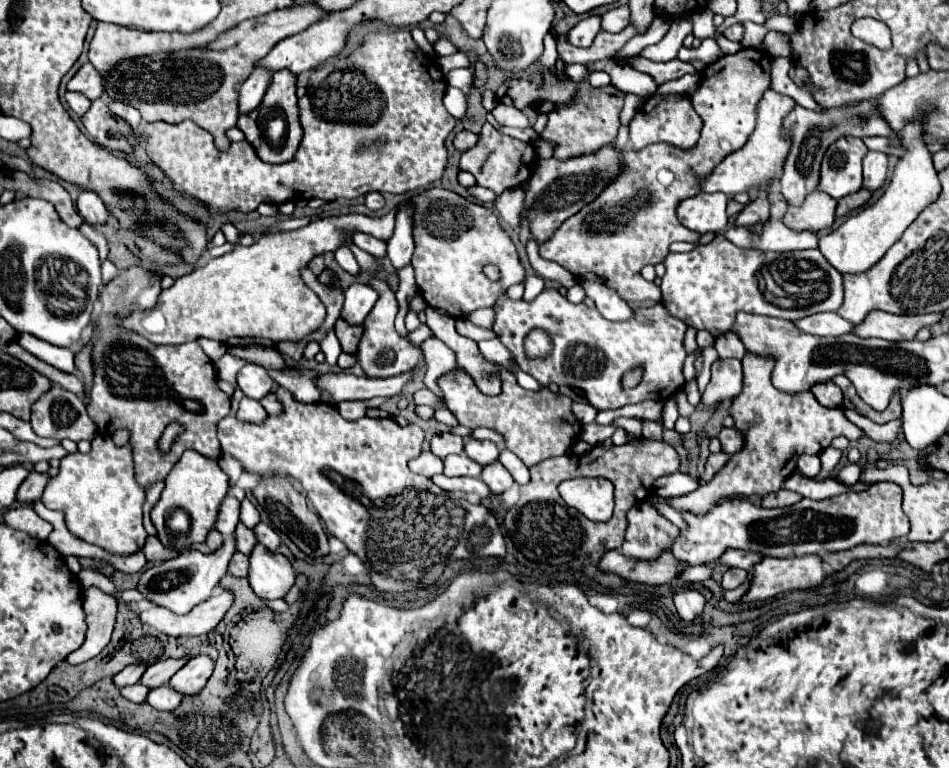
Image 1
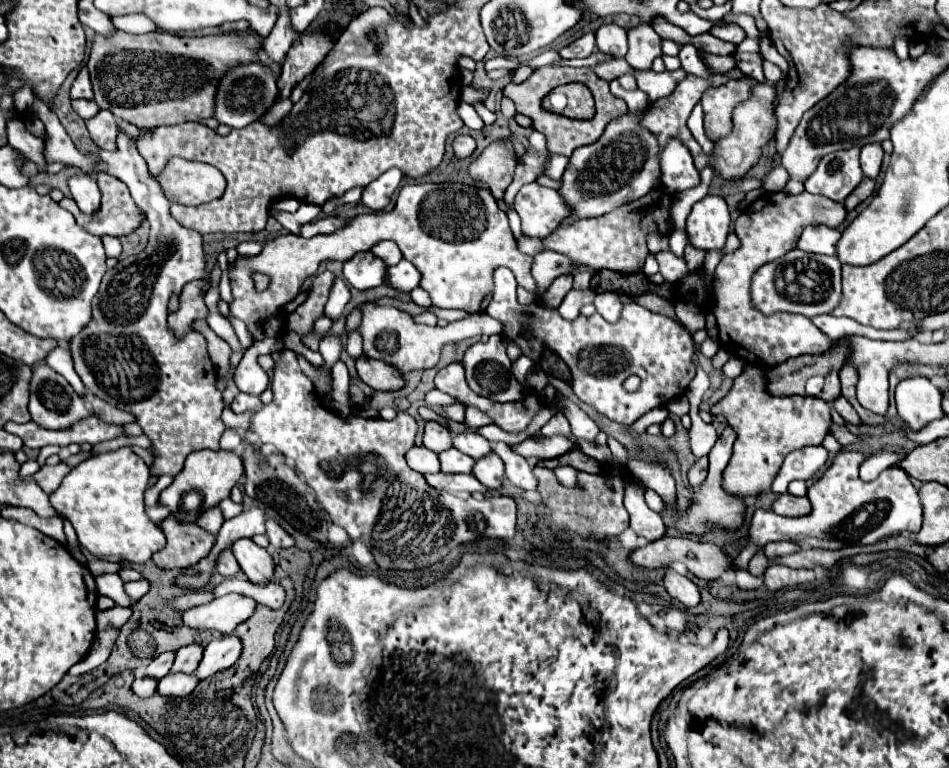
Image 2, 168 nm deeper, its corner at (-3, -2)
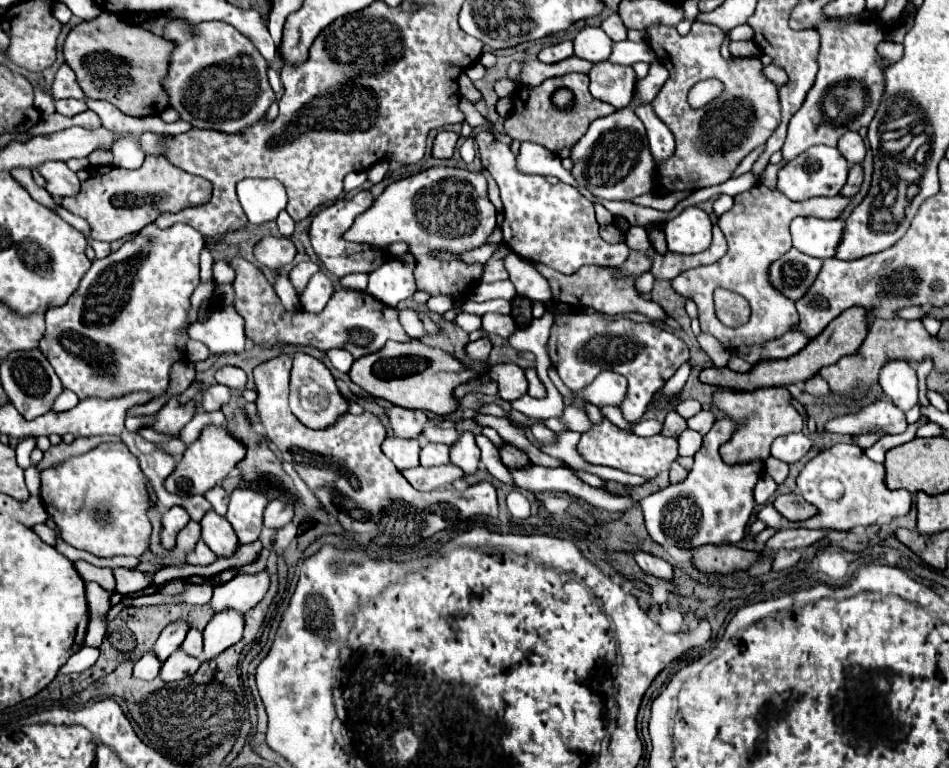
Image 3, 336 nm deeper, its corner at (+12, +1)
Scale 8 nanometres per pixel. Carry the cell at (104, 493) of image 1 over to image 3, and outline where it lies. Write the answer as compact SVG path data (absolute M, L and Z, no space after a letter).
M122 441L102 443L84 455L70 457L52 469L44 469L40 479L44 507L64 541L72 547L84 549L96 557L140 557L148 549L152 527L146 517L146 477L142 475L136 457Z

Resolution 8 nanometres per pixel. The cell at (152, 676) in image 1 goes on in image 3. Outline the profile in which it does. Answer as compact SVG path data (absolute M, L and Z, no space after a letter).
M190 629L188 637L184 639L184 645L180 645L180 651L188 653L192 657L200 657L202 655L202 631Z

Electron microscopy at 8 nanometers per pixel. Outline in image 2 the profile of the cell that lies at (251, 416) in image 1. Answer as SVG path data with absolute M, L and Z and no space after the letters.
M237 394L235 400L231 402L231 410L235 414L241 414L241 412L247 412L247 410L259 410L263 406L263 402L259 400L259 396L253 396L253 394Z

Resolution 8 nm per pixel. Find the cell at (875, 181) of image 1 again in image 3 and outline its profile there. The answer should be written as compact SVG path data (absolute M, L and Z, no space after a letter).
M848 131L840 141L838 141L838 151L844 155L844 159L850 163L850 165L858 165L862 163L864 159L864 153L866 153L866 147L864 147L864 141L858 133L854 131Z

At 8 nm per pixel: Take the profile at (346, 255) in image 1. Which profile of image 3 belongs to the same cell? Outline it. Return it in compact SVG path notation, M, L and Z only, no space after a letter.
M350 273L348 277L342 277L340 283L342 283L342 287L346 287L346 289L366 291L366 285L368 285L368 273Z

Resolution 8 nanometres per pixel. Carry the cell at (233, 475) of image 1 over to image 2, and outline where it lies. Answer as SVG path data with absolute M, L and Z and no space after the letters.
M225 430L221 436L221 448L223 450L235 450L241 444L241 436L237 434L237 430Z

